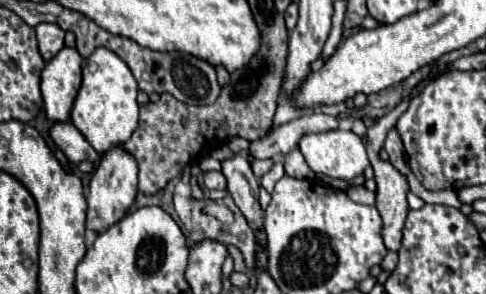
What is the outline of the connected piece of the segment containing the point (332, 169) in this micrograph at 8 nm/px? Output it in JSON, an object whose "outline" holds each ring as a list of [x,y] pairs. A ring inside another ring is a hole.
{"outline":[[[335,129],[335,131],[305,135],[299,141],[299,151],[303,153],[305,161],[309,163],[309,167],[315,173],[323,173],[323,175],[329,175],[329,177],[335,177],[335,179],[353,179],[357,175],[363,175],[365,167],[369,165],[363,139],[357,137],[353,131]]]}

